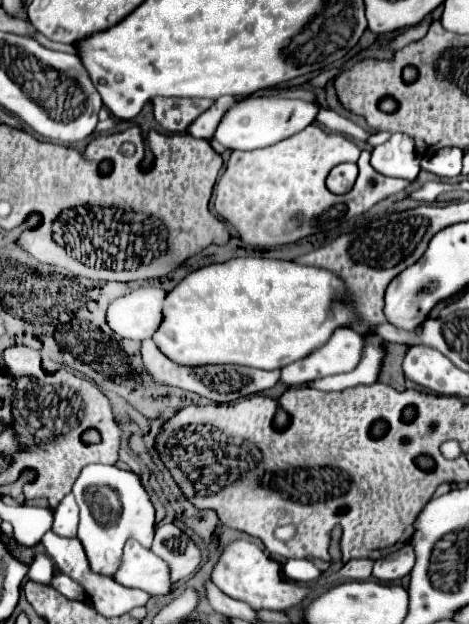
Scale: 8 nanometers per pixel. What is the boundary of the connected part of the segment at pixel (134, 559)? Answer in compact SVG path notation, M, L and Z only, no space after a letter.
M133 539L125 543L121 567L117 569L113 581L125 587L143 589L151 595L167 595L171 591L169 569L165 561Z

